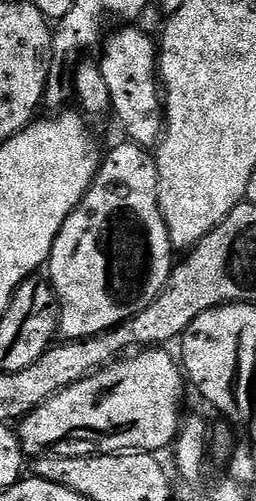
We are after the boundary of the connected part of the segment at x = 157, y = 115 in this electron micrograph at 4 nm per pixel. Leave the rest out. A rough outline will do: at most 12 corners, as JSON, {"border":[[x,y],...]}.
{"border":[[113,30],[99,56],[111,114],[127,138],[164,133],[158,43]]}

